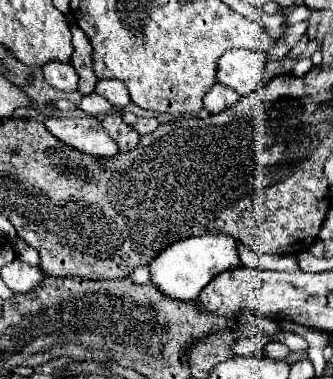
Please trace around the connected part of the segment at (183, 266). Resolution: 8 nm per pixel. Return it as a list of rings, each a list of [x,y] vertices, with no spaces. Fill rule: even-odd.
[[[215,234],[215,236],[191,236],[177,240],[169,244],[165,250],[161,250],[149,264],[149,278],[151,284],[157,286],[161,294],[165,294],[171,300],[189,302],[199,296],[203,286],[211,282],[219,270],[227,270],[231,266],[241,266],[241,260],[237,256],[237,240],[233,236]]]

